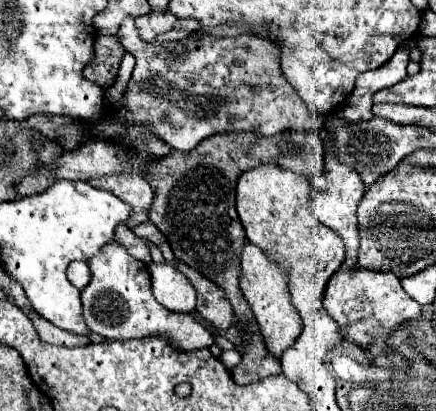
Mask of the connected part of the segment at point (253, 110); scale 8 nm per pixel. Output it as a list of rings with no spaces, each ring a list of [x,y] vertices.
[[[126,18],[122,22],[116,36],[124,50],[136,58],[136,66],[126,92],[126,110],[120,114],[120,122],[150,122],[154,134],[168,142],[174,150],[190,152],[200,144],[200,140],[222,132],[254,130],[264,136],[272,136],[284,130],[320,132],[330,118],[328,114],[316,114],[296,94],[296,88],[286,82],[280,70],[280,46],[268,38],[252,34],[214,38],[210,34],[192,32],[180,40],[144,42],[132,18]]]

